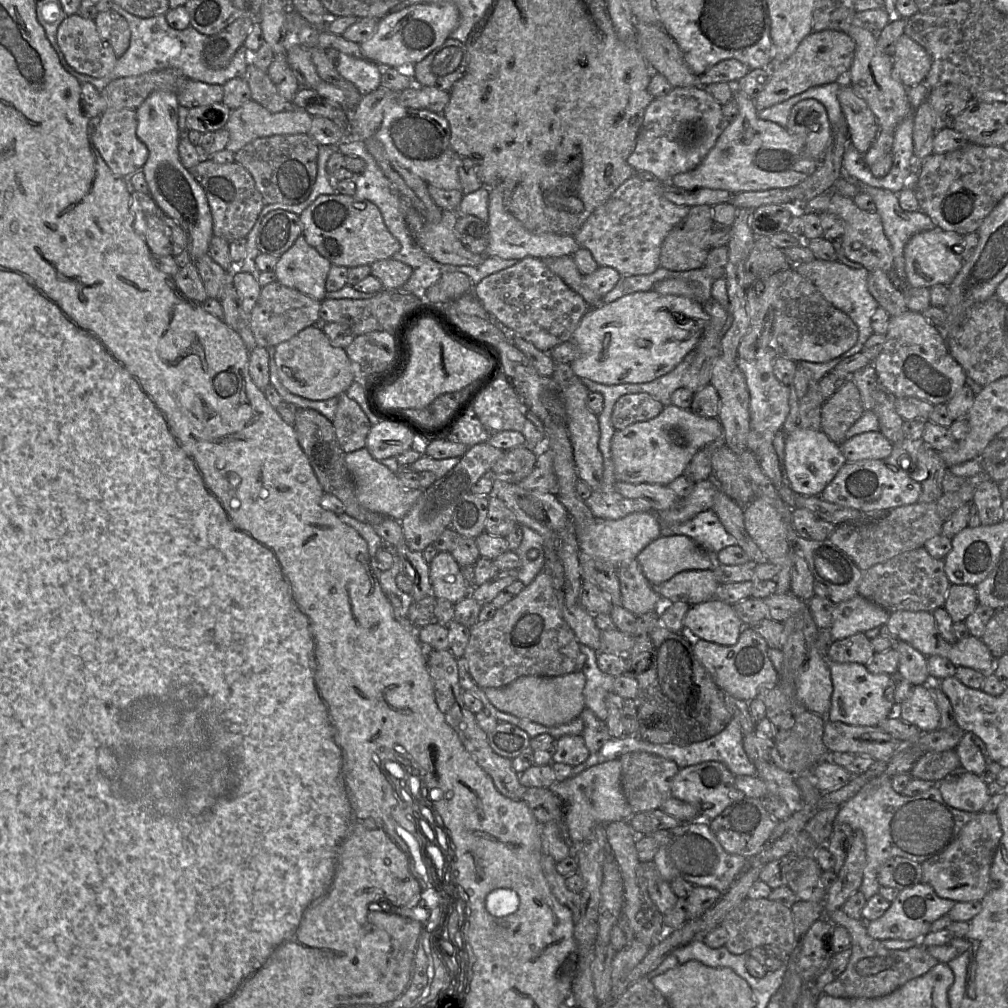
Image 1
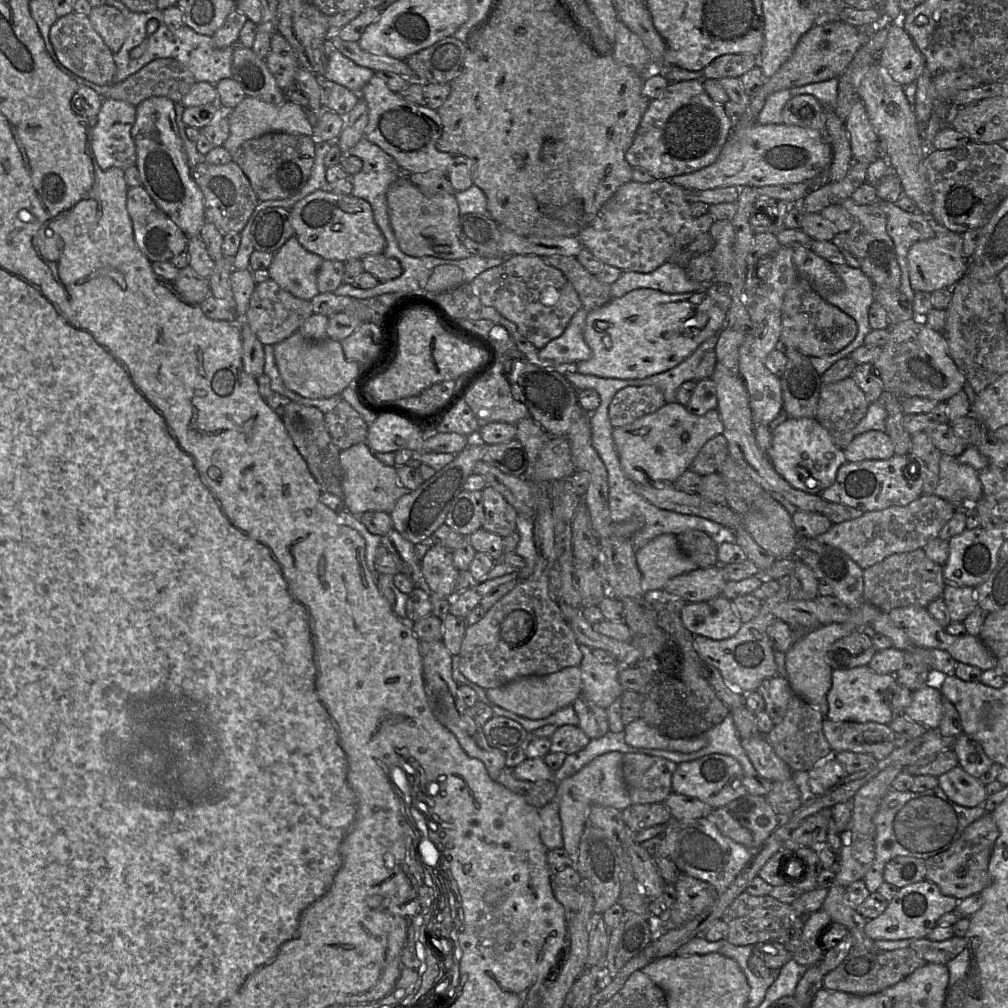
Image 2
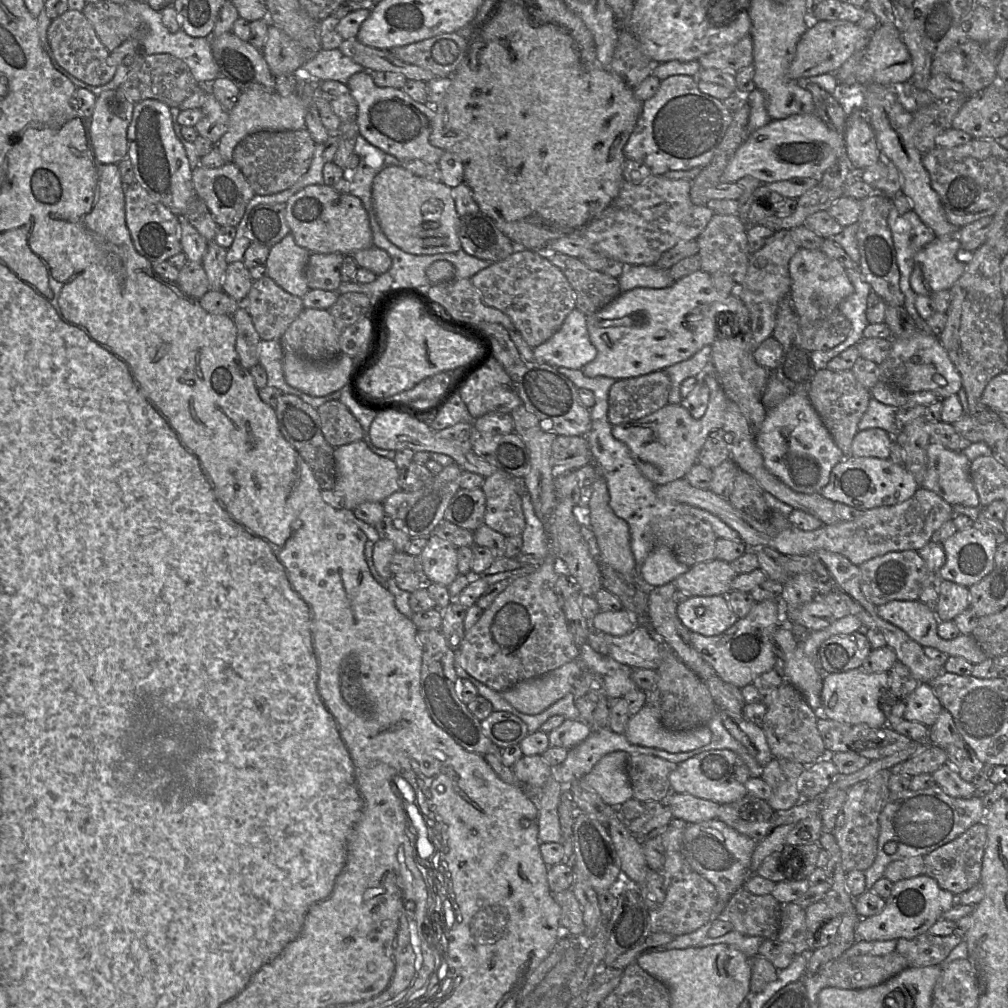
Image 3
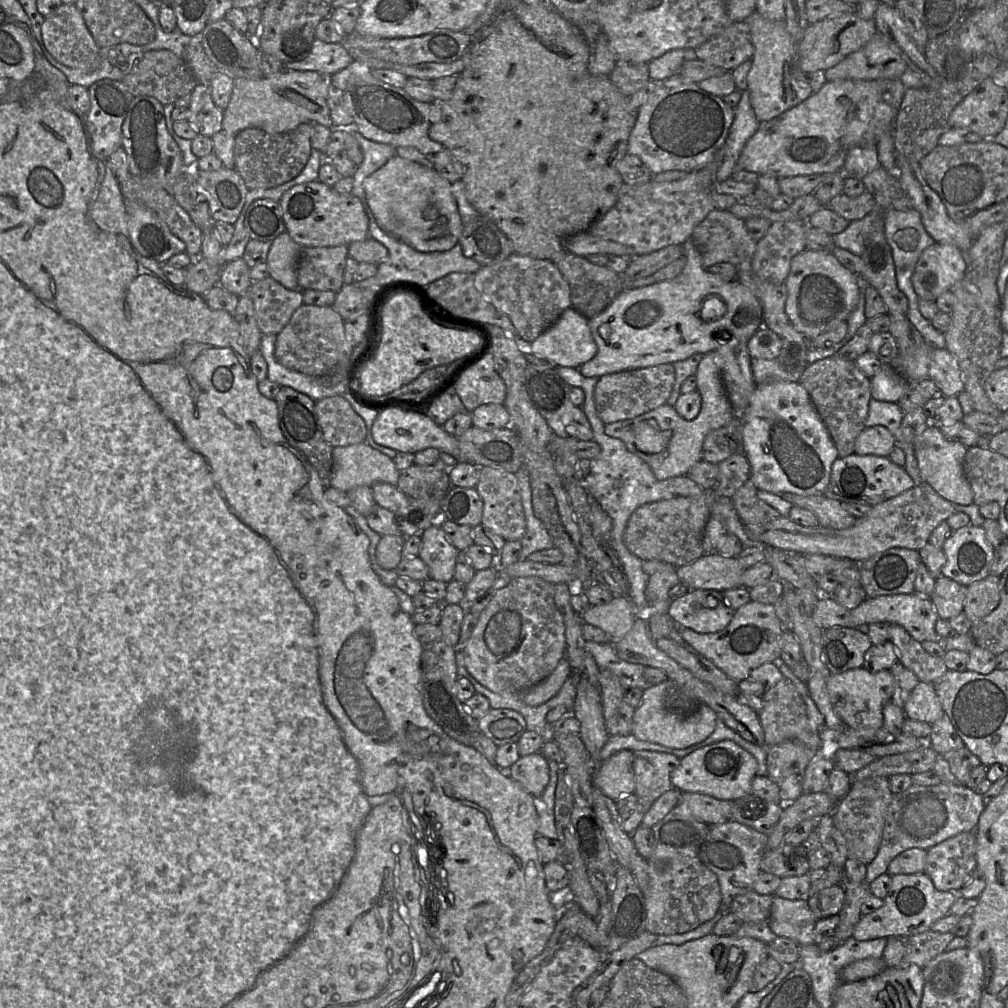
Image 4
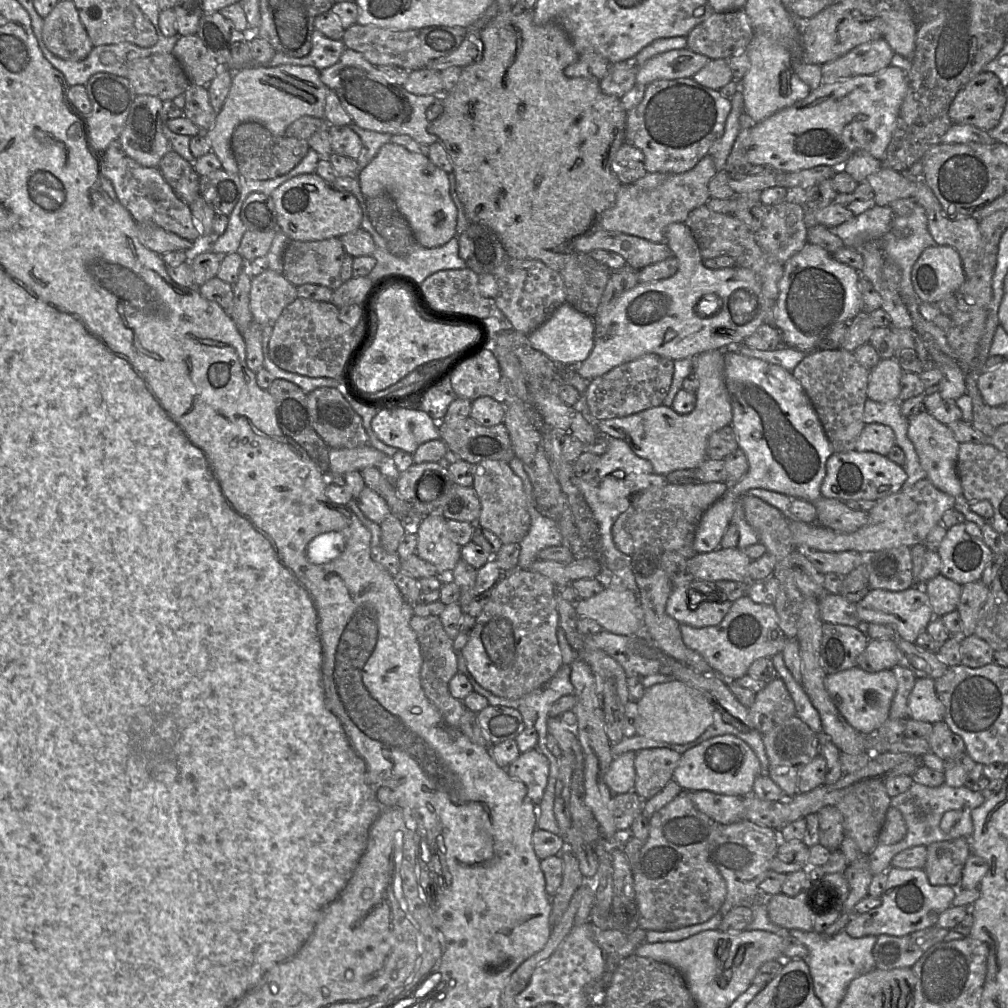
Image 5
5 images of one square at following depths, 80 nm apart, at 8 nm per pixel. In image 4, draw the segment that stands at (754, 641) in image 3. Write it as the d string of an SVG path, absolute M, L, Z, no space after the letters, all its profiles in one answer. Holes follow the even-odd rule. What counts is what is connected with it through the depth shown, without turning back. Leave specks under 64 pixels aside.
M751 600L734 611L730 623L721 631L698 633L684 626L679 626L679 632L690 647L738 683L750 678L752 670L780 657L783 625L774 604Z

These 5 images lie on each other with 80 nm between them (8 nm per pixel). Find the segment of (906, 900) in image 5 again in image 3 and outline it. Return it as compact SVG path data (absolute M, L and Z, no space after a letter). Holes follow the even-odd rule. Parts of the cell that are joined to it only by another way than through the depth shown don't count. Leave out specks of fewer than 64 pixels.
M924 874L893 883L883 910L874 916L861 918L855 928L858 940L867 942L911 939L928 932L941 916L957 903L957 896L942 889L937 881Z

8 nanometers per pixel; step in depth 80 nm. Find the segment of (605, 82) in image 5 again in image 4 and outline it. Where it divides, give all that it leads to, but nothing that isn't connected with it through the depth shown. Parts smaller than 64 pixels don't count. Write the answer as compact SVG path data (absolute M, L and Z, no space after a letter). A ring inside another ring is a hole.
M618 61L609 74L611 82L619 91L630 97L643 88L650 79L648 63Z

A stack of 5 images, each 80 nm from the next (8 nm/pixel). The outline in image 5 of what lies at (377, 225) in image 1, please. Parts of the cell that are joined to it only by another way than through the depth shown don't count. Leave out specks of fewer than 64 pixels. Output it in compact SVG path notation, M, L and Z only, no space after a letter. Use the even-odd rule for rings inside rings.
M316 173L291 178L270 195L277 212L277 223L289 240L320 241L340 238L361 226L362 209L351 192L334 189Z

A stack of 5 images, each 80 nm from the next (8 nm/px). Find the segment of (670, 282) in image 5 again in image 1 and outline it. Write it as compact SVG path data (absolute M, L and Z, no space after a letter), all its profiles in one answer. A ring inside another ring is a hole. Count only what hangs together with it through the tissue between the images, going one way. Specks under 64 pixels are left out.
M653 290L635 292L614 302L590 307L571 337L578 348L578 357L570 363L571 368L580 379L606 385L651 382L672 371L696 347L709 319L702 304Z

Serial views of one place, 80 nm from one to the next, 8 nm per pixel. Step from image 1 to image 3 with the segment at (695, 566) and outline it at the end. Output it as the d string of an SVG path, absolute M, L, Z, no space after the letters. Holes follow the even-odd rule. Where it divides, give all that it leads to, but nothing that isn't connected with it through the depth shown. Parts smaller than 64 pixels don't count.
M656 545L641 566L641 577L649 588L672 582L689 567L679 562L671 550L664 545Z

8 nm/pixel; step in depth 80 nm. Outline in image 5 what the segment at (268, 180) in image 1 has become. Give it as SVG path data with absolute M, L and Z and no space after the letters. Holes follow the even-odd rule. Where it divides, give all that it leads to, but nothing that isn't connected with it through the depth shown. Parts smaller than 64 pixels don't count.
M304 116L294 121L283 136L272 135L264 126L256 122L245 122L237 126L232 134L231 147L236 160L239 175L246 180L265 181L289 173L307 155L309 139L322 130L328 130L326 119Z

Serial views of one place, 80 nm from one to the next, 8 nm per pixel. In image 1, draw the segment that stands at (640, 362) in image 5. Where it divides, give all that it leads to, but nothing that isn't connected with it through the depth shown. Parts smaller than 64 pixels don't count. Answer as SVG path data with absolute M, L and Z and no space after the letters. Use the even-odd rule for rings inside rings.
M633 393L621 396L612 412L612 423L616 430L622 430L636 422L643 422L658 416L665 406L647 393Z

